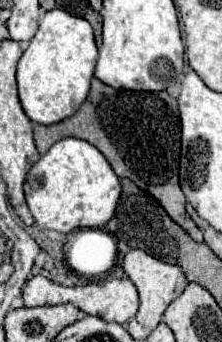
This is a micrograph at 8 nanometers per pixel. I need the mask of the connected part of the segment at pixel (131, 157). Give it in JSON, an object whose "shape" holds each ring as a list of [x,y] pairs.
{"shape":[[[96,77],[84,105],[68,119],[54,125],[34,125],[34,141],[40,155],[44,155],[56,141],[64,137],[80,137],[100,149],[118,177],[128,177],[142,191],[150,193],[164,211],[184,229],[188,235],[202,243],[202,231],[186,213],[184,193],[178,185],[178,159],[180,159],[180,129],[178,129],[178,103],[166,91],[160,93],[136,93],[118,91]]]}

